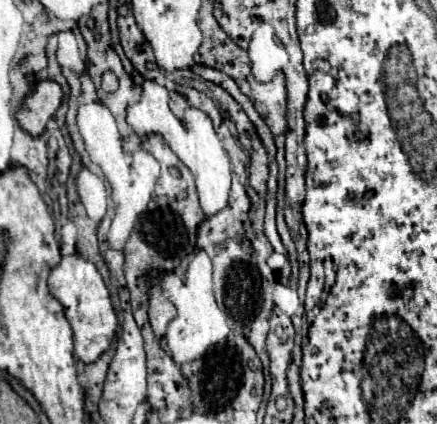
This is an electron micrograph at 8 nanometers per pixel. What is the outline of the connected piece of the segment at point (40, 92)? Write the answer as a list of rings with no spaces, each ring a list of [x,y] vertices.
[[[50,79],[38,81],[34,89],[24,97],[22,107],[16,113],[16,119],[24,131],[28,131],[30,135],[40,135],[46,129],[46,123],[54,117],[60,103],[62,103],[60,85]]]

